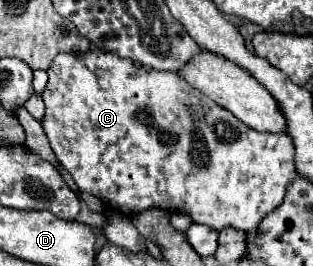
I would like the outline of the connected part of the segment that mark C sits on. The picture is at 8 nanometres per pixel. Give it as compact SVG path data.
M92 49L86 53L60 53L58 57L54 57L50 69L48 69L48 87L44 91L44 103L46 103L46 115L42 119L42 127L44 133L50 141L50 147L56 155L56 159L70 171L72 179L76 181L80 191L92 193L94 197L98 197L102 203L106 203L112 209L118 209L120 213L134 217L140 211L146 211L150 207L160 207L172 213L188 213L192 217L194 223L204 223L210 225L212 229L224 229L224 227L234 227L234 229L242 229L248 235L256 237L260 233L260 223L262 217L270 215L270 211L274 211L286 195L286 189L290 185L290 181L294 181L296 177L296 169L294 169L294 147L292 147L292 139L286 133L260 133L250 129L248 125L244 125L242 121L238 121L230 111L226 111L224 107L216 105L212 99L208 99L204 93L196 91L194 87L190 87L182 77L178 77L178 73L172 71L158 71L146 65L136 65L130 59L122 59L118 53L110 53L110 51L100 51L100 49Z

